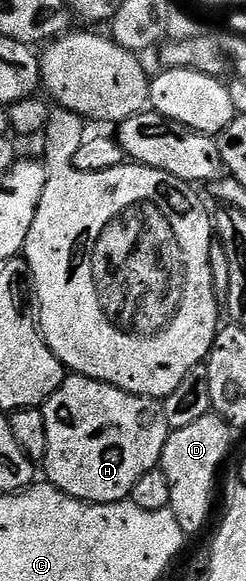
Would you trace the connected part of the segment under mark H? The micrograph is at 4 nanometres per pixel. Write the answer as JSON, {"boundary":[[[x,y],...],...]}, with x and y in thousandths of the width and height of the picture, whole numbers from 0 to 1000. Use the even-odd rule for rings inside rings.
{"boundary":[[[321,645],[264,647],[236,673],[179,692],[171,709],[187,721],[187,783],[171,807],[195,812],[191,826],[276,854],[366,862],[378,869],[455,869],[467,862],[524,861],[545,831],[561,831],[593,811],[646,802],[691,744],[663,695],[638,685],[565,683]]]}

